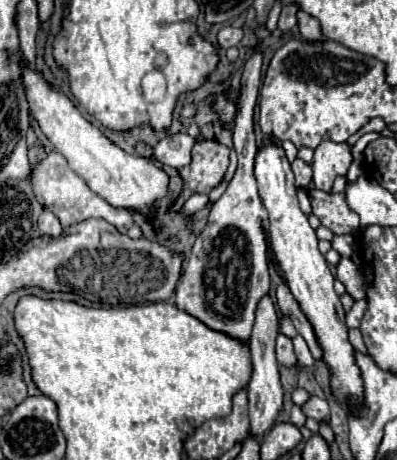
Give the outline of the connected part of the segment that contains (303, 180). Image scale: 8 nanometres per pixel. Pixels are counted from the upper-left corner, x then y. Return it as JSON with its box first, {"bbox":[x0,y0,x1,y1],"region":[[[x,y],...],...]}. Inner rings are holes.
{"bbox":[292,159,312,189],"region":[[[296,159],[296,161],[292,163],[292,171],[294,171],[294,175],[296,175],[296,185],[308,189],[310,183],[312,183],[312,167],[306,165],[302,159]]]}

